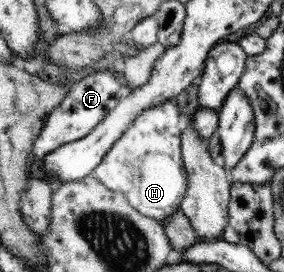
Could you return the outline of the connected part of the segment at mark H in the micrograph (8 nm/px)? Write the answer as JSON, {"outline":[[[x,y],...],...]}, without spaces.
{"outline":[[[175,97],[138,114],[92,172],[110,190],[125,194],[132,208],[157,221],[176,214],[188,188],[181,156],[179,110]]]}

